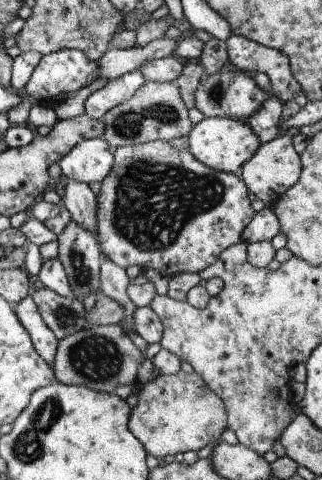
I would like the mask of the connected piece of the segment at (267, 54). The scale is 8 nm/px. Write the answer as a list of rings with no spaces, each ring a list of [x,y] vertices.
[[[232,35],[226,41],[230,66],[255,75],[266,73],[270,93],[282,103],[294,100],[301,85],[291,72],[288,56],[244,36]]]

